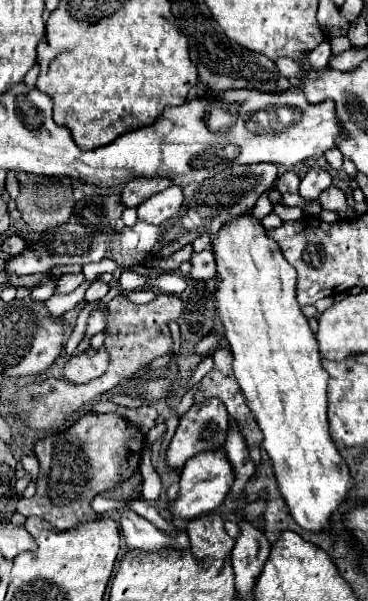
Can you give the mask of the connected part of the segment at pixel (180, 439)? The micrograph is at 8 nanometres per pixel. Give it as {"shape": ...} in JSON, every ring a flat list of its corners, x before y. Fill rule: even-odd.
{"shape":[[209,399,203,405,193,405,179,421,179,427,173,435,173,441,167,449,167,465,171,469,181,469,187,459,205,451,219,451,229,433,229,413,219,399]]}

